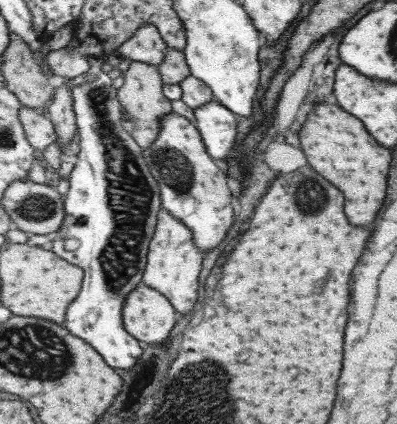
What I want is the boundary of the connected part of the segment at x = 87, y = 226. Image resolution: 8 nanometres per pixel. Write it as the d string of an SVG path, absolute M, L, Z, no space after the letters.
M94 57L91 69L77 79L66 79L64 85L70 85L74 94L74 110L78 133L80 133L80 155L70 172L70 190L64 195L66 220L57 233L50 233L52 243L49 246L58 256L72 264L78 264L86 270L82 290L77 299L69 306L64 326L71 333L89 342L112 368L130 368L140 352L138 340L134 340L123 327L121 308L125 296L141 282L144 268L144 256L148 254L149 240L153 236L161 208L160 186L150 174L148 163L144 159L144 150L133 140L132 133L123 121L121 104L117 90L111 85L110 78L101 71L103 63Z

